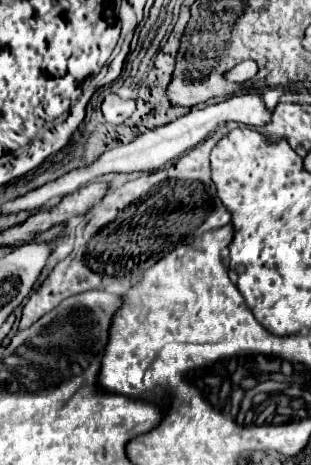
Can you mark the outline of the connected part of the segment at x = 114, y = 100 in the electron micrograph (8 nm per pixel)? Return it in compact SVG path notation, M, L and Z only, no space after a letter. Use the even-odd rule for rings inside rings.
M106 95L106 99L102 101L102 113L104 113L104 119L110 123L110 125L120 125L124 123L136 109L136 103L134 101L124 101L120 99L118 95Z

